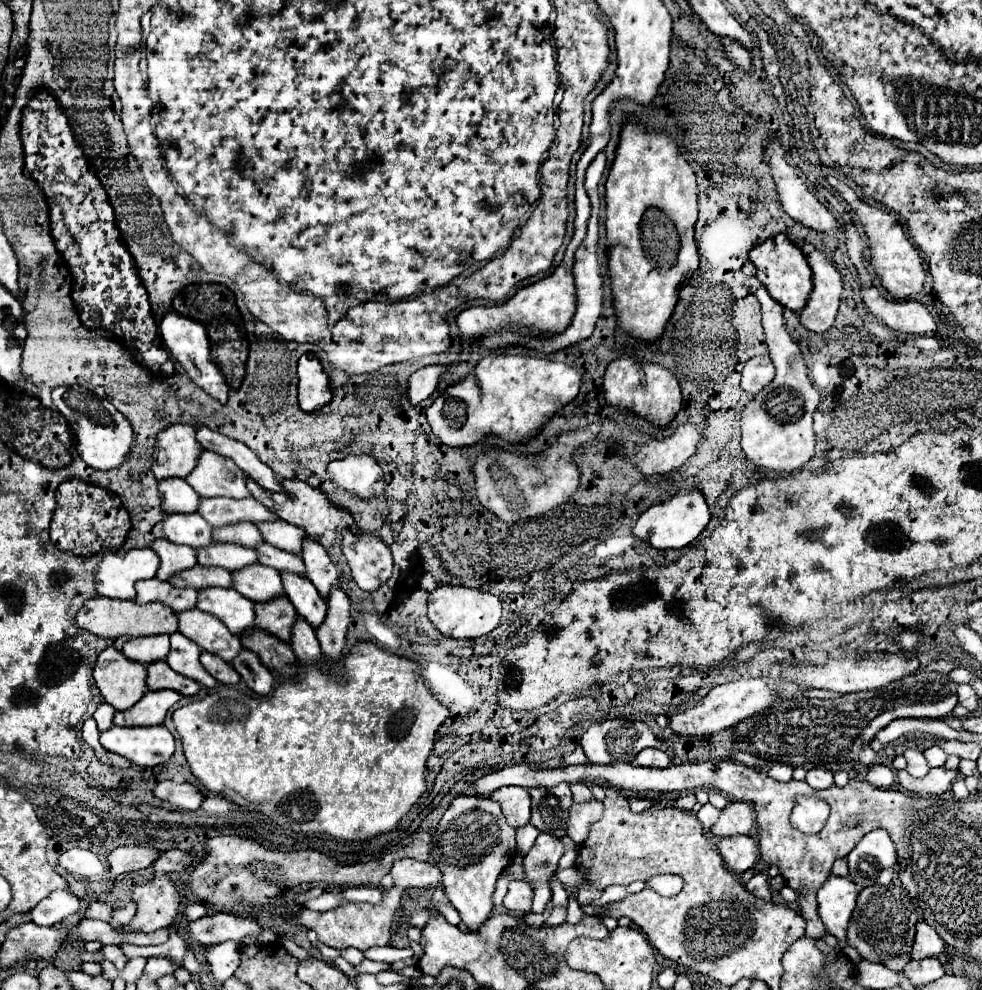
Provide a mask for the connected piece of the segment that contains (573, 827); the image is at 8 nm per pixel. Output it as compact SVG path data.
M591 802L591 804L573 804L571 816L567 822L567 834L573 842L583 844L589 834L589 826L597 822L603 816L603 804L601 802Z

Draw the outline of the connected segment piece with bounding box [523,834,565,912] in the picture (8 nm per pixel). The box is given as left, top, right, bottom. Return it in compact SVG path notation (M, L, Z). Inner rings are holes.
M539 834L529 854L523 858L525 880L533 886L533 912L543 912L551 900L549 880L557 870L557 862L563 856L565 846L551 834Z

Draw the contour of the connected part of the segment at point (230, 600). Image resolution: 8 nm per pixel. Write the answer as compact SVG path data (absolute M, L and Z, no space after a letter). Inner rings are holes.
M233 588L199 590L197 608L217 616L235 636L255 628L255 604L251 604L245 596L239 596Z

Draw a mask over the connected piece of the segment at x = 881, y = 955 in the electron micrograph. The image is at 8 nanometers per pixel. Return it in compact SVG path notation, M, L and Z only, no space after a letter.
M869 886L863 888L857 900L855 916L851 916L851 928L847 932L849 946L853 946L863 960L883 964L889 970L901 972L911 962L911 948L915 940L915 924L919 920L917 904L907 896L901 886Z

